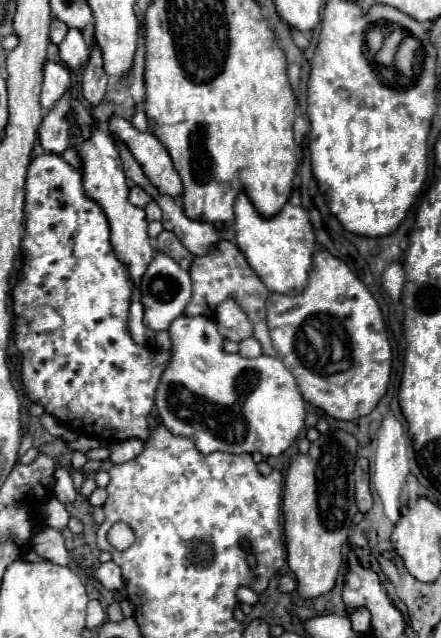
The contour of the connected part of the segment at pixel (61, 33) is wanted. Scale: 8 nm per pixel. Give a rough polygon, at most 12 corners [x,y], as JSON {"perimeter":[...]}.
{"perimeter":[[54,18],[50,26],[50,42],[58,46],[68,26]]}

